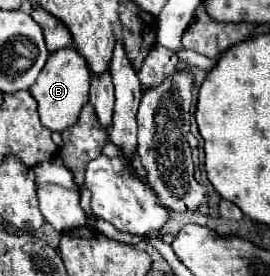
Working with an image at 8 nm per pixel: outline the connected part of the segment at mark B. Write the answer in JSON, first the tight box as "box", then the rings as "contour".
{"box":[30,48,90,132],"contour":[[[74,48],[50,54],[46,66],[42,68],[42,74],[30,88],[30,94],[38,102],[42,126],[52,132],[64,132],[68,126],[74,126],[78,122],[82,106],[88,102],[88,86],[90,86],[90,70],[84,56],[80,56]]]}

